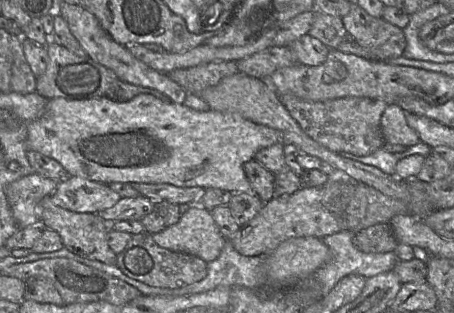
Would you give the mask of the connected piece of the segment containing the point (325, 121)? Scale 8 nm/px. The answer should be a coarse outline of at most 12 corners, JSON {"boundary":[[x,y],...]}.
{"boundary":[[279,97],[301,129],[333,152],[385,144],[381,99]]}

